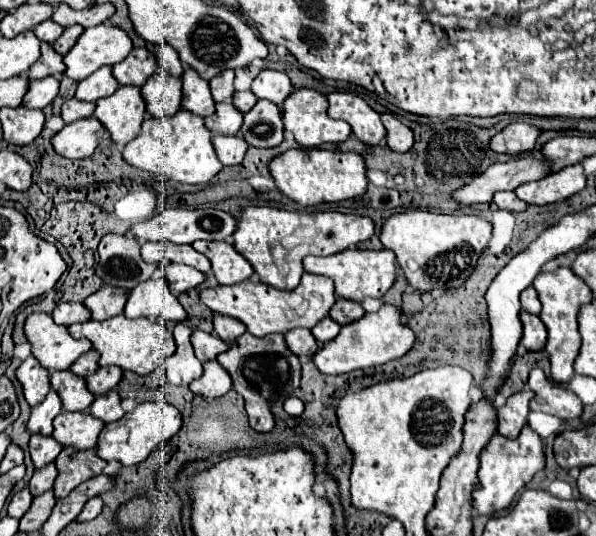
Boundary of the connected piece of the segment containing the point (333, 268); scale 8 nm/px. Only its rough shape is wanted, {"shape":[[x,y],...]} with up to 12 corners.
{"shape":[[345,249],[305,257],[307,273],[335,281],[335,295],[361,303],[395,281],[391,249]]}

